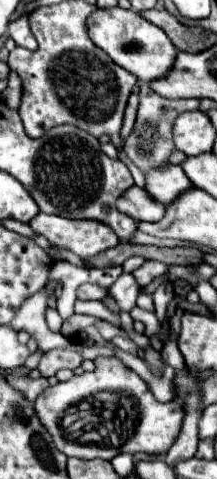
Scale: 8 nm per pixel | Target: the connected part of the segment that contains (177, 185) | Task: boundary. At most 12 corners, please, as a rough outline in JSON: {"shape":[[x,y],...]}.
{"shape":[[160,165],[144,173],[146,191],[160,203],[192,183],[180,165]]}

